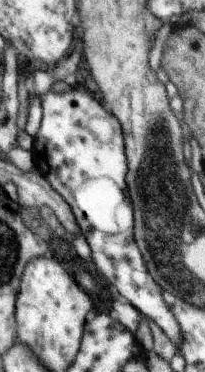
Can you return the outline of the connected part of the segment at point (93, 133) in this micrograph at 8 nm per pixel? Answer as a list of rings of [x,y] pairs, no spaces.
[[[77,85],[62,93],[52,89],[45,91],[40,95],[40,106],[42,118],[30,149],[36,169],[68,203],[78,231],[90,247],[93,269],[107,279],[116,295],[127,300],[141,317],[158,325],[178,349],[182,337],[180,326],[165,307],[161,291],[151,279],[143,254],[133,241],[135,210],[123,181],[126,153],[123,153],[120,123],[99,105],[91,92]]]

